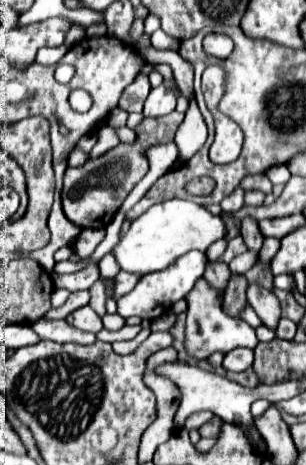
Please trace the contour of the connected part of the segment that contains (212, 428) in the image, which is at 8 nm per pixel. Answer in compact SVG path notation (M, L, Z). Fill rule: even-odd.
M214 417L212 421L208 421L206 425L200 427L200 437L214 437L214 439L216 439L216 437L220 435L222 423L224 423L224 421L220 421L220 417Z

